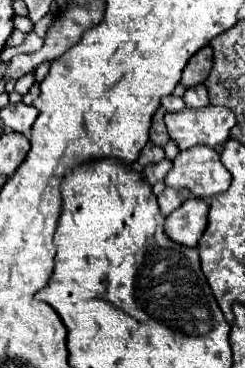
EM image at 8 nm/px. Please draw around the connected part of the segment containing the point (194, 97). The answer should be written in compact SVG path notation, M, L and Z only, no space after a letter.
M200 83L200 85L194 85L194 87L190 87L186 93L184 93L184 103L186 103L186 107L204 107L204 105L208 105L208 89L206 89L206 85L204 83Z

